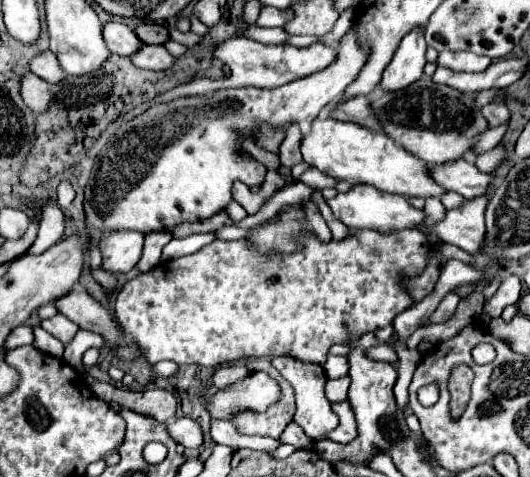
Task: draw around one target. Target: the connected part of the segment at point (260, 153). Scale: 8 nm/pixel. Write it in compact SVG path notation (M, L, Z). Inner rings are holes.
M247 139L241 147L243 147L243 151L247 151L251 157L255 157L259 163L263 163L267 169L277 169L277 167L279 167L279 155L277 155L277 153L271 153L271 151L267 151L267 149L257 147L251 139Z

